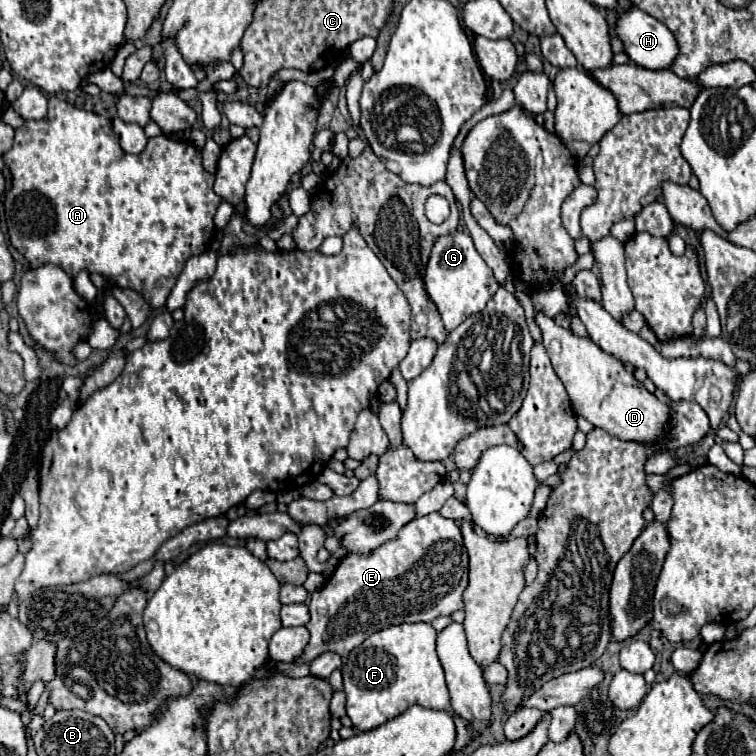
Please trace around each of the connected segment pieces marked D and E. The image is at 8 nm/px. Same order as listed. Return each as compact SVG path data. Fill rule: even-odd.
M536 313L536 323L542 329L542 345L552 361L556 375L570 395L576 415L586 417L594 427L600 427L622 441L648 445L666 437L672 413L670 405L660 401L642 383L638 383L616 357L604 353L590 339L582 339L572 331L558 327L554 319L542 313Z
M430 513L404 525L398 539L384 543L370 557L346 555L324 589L310 595L310 643L298 663L308 663L326 651L342 651L342 657L372 633L400 623L430 623L440 615L462 609L462 593L468 585L468 553L454 519Z

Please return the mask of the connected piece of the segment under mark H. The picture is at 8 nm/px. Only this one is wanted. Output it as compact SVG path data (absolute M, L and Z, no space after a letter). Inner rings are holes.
M632 7L628 13L620 15L616 33L618 33L618 37L622 39L628 57L630 57L636 65L640 65L640 67L644 67L644 69L652 69L652 71L670 69L672 63L674 63L676 57L678 57L678 43L676 43L674 33L672 33L662 21L658 21L658 19L654 19L652 15L640 11L638 7Z

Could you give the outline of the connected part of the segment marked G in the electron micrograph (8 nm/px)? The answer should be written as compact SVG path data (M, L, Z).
M456 231L436 239L424 271L424 289L428 299L436 305L440 319L444 323L444 329L448 333L456 329L472 313L482 311L498 287L500 285L496 283L492 269L478 255L472 243L472 237L468 233Z

